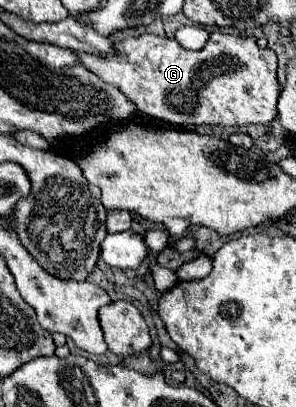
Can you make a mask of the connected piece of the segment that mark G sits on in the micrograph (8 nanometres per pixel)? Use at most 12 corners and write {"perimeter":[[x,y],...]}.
{"perimeter":[[213,32],[127,38],[81,56],[139,114],[269,124],[277,56]]}

